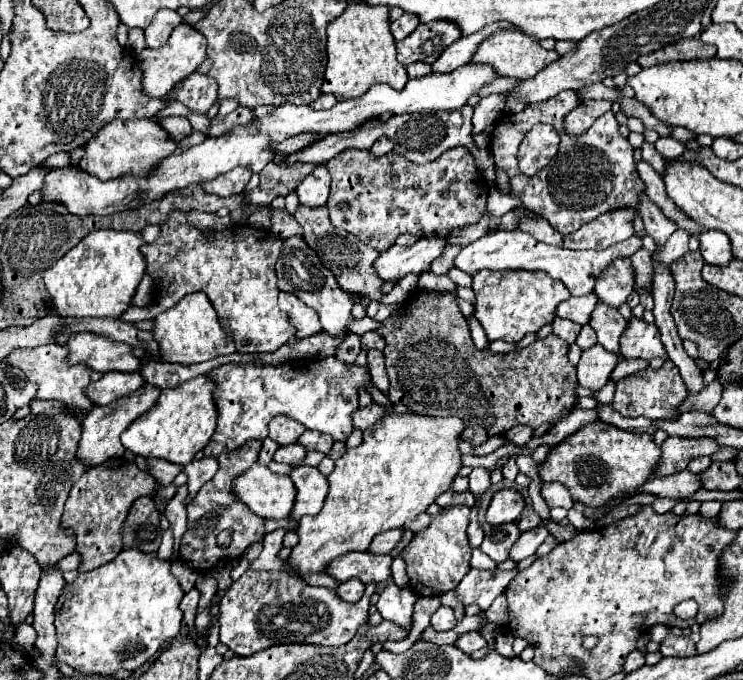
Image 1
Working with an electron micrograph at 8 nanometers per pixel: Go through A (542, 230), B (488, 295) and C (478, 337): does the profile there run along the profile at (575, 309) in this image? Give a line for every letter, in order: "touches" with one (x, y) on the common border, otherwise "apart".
A: apart
B: touches (559, 303)
C: apart

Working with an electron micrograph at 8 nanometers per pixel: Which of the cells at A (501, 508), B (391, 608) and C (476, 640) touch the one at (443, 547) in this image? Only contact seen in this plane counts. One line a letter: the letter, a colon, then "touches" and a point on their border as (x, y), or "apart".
A: apart
B: touches (413, 591)
C: apart

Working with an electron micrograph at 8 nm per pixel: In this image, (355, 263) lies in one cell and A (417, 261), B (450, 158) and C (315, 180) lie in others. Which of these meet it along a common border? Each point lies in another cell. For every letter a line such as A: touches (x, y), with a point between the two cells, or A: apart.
A: touches (374, 268)
B: touches (348, 232)
C: touches (312, 207)

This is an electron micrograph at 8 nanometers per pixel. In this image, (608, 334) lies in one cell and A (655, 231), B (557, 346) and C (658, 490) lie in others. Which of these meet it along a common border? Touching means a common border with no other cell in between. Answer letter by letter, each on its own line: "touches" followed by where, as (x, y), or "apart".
A: apart
B: apart
C: apart

